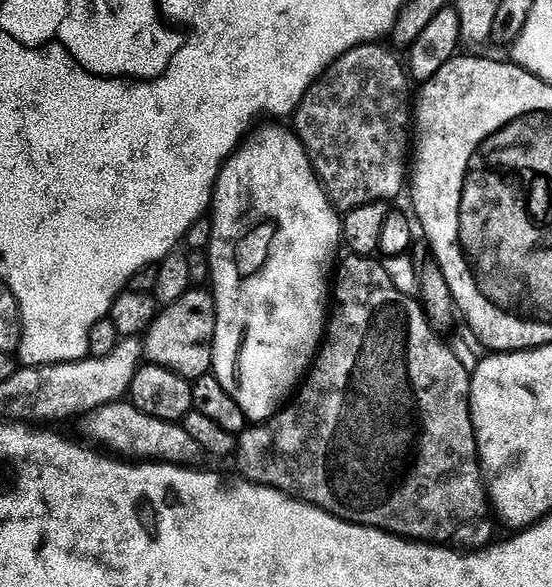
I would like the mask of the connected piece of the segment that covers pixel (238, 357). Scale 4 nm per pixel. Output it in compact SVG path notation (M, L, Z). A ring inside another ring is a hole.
M296 132L285 135L285 149L279 151L281 141L277 137L283 137L283 133L269 133L265 139L269 143L261 151L261 173L259 179L251 179L251 173L245 175L245 189L241 179L233 179L235 173L231 173L231 207L216 207L215 209L227 209L231 211L231 219L219 219L211 221L211 231L213 238L209 241L209 265L213 268L213 285L211 292L217 299L217 330L213 336L213 372L212 376L227 387L231 399L239 403L239 407L245 413L250 422L260 423L276 417L279 410L294 396L295 390L304 382L312 364L317 360L317 354L327 336L327 314L331 309L331 278L335 273L335 260L333 256L337 253L337 248L343 245L343 221L333 204L329 202L329 196L321 186L321 180L313 170L311 159L303 147L303 143L297 138Z

